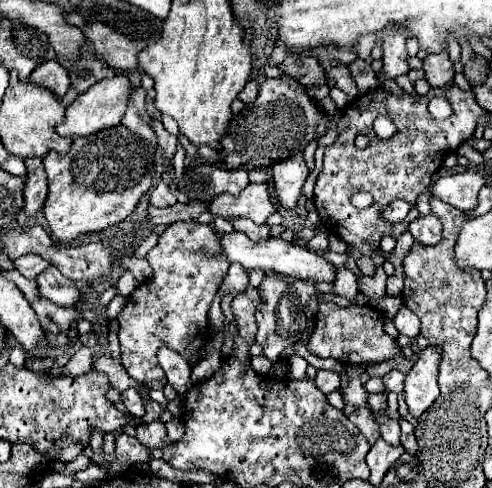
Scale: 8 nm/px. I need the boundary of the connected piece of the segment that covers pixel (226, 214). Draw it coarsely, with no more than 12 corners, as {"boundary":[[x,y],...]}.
{"boundary":[[266,184],[220,194],[208,210],[224,220],[264,224],[276,212]]}

